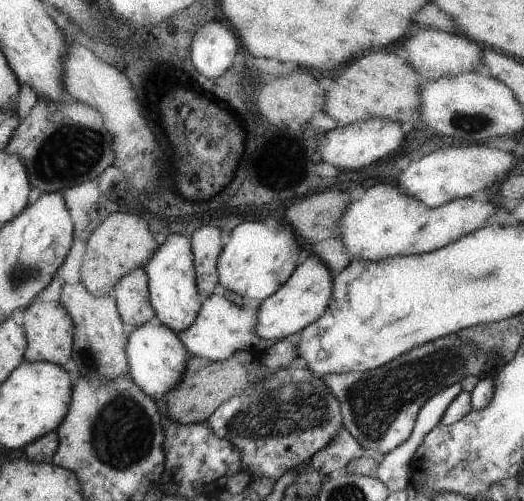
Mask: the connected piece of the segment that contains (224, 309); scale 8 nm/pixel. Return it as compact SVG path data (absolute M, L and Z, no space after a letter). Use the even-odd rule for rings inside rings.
M220 291L202 301L198 317L193 324L178 334L189 356L198 356L212 361L224 361L237 351L262 354L263 350L273 346L277 341L261 338L256 331L258 308L235 305Z

